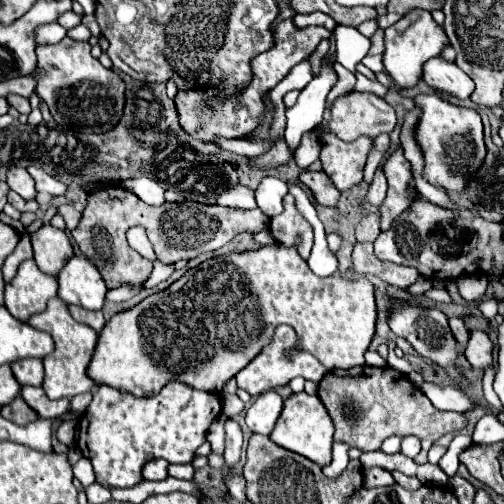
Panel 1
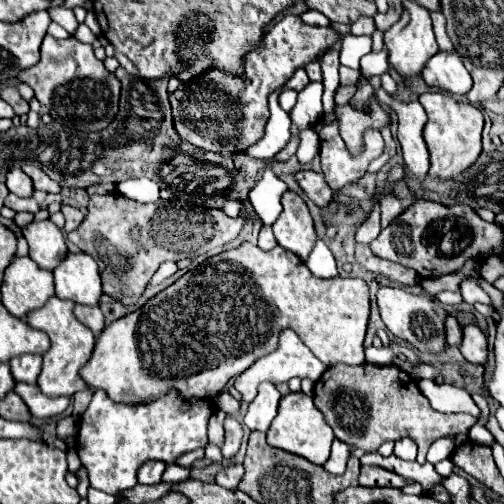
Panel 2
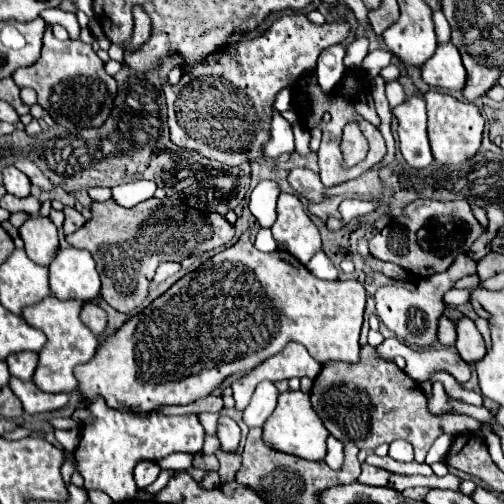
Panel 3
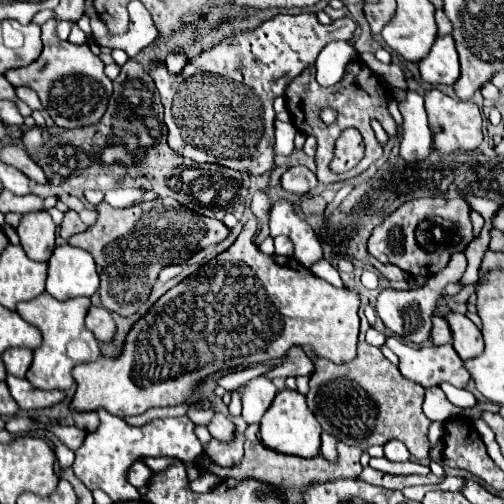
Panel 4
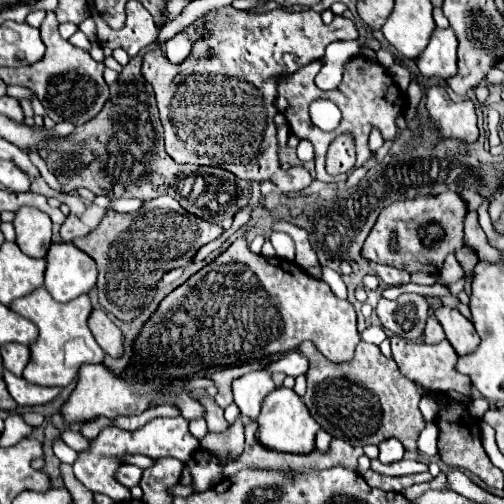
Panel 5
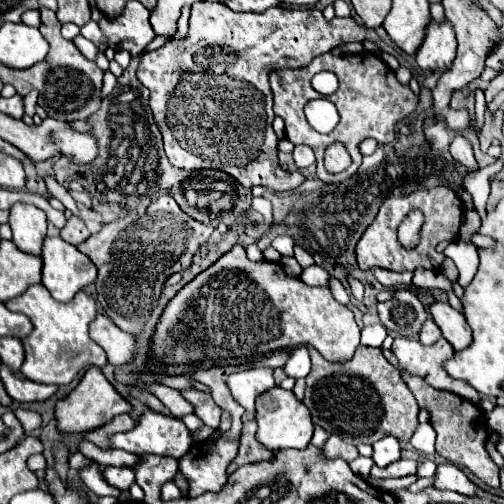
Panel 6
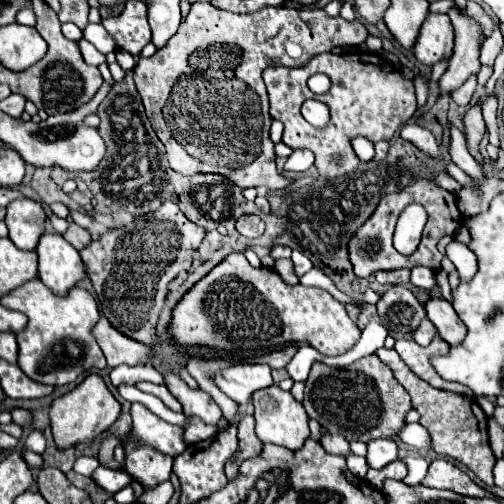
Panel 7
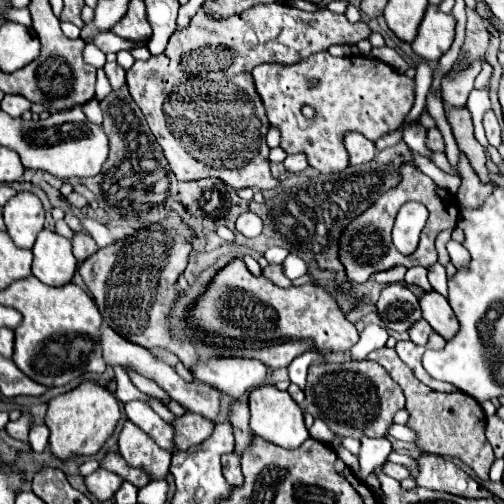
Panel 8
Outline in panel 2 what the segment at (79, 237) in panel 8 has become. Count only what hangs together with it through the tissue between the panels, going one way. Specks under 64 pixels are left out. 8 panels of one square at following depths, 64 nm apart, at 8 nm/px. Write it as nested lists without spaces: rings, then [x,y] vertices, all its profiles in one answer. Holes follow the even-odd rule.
[[[62,206],[62,214],[66,218],[66,226],[64,226],[66,232],[76,230],[82,224],[82,220],[84,220],[84,214],[78,208],[72,208],[72,206]]]

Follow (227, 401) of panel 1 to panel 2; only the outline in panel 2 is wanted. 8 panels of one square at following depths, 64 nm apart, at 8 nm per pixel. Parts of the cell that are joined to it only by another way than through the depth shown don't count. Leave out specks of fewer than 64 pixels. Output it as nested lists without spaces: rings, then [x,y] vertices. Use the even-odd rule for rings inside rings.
[[[222,392],[218,396],[219,409],[227,414],[233,414],[240,409],[240,401],[231,396],[228,392]]]

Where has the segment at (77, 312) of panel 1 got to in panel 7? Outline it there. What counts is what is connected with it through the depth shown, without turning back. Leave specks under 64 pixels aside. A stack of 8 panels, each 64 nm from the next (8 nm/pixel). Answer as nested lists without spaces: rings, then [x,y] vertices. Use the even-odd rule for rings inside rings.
[[[104,316],[98,320],[94,328],[94,336],[110,368],[116,368],[120,364],[128,364],[128,366],[148,364],[148,346],[122,336],[116,328],[112,328],[108,320],[104,320]]]

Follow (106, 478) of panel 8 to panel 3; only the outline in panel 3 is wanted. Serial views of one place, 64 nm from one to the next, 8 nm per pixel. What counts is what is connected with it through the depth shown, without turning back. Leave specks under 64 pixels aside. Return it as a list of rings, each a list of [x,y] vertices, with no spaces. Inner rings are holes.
[[[144,460],[144,462],[136,464],[136,468],[134,468],[134,482],[136,482],[136,486],[142,490],[142,488],[146,488],[148,484],[152,484],[152,482],[158,478],[158,474],[160,474],[160,468],[158,468],[154,462]]]

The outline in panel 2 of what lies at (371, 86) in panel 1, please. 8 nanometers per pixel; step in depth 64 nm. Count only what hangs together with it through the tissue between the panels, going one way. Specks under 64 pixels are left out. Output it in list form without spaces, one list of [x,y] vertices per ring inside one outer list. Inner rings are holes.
[[[357,85],[340,86],[335,94],[334,101],[336,105],[344,105],[349,103],[357,90]],[[383,88],[375,90],[375,97],[391,107],[398,116],[398,142],[402,146],[406,166],[418,176],[424,178],[430,168],[430,154],[422,136],[426,126],[426,112],[418,100],[398,102]]]

